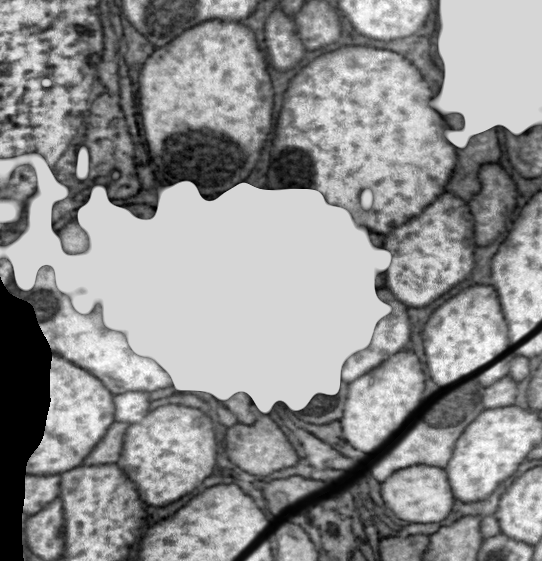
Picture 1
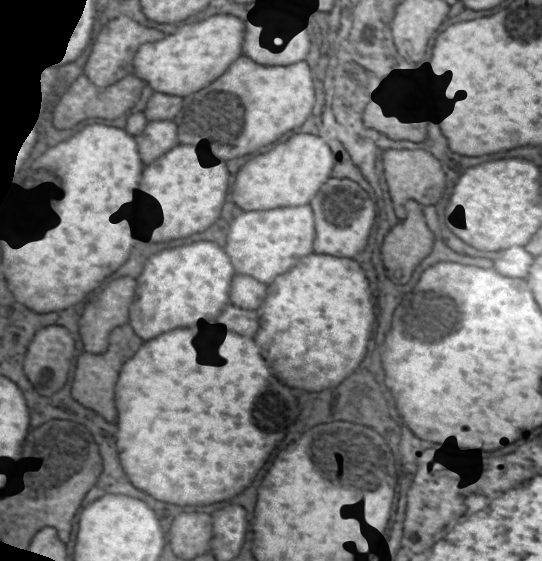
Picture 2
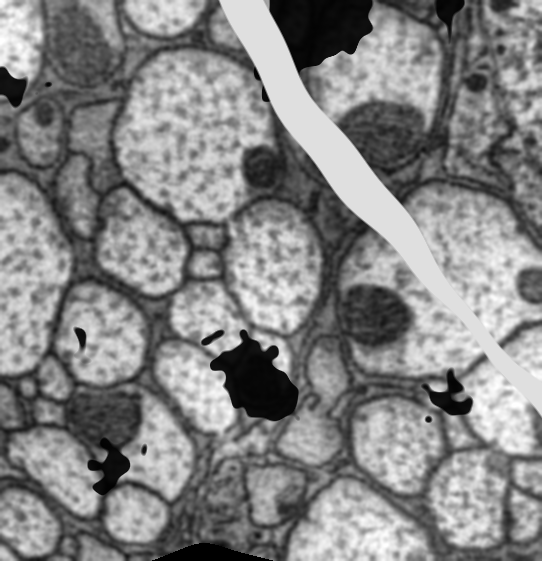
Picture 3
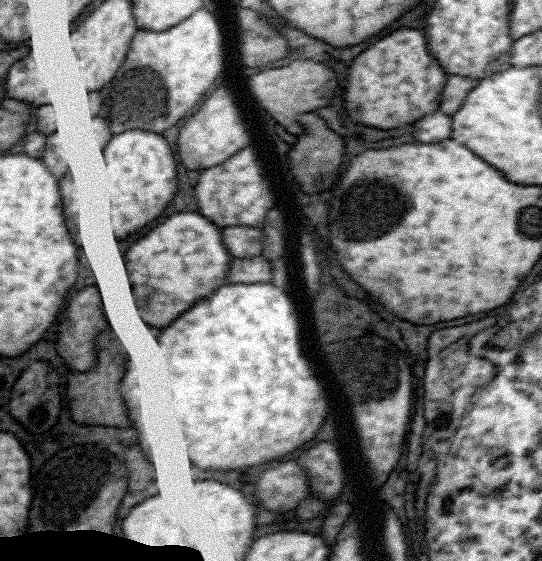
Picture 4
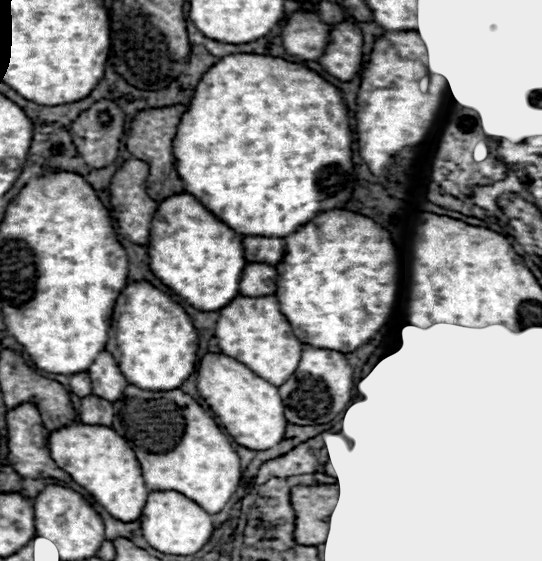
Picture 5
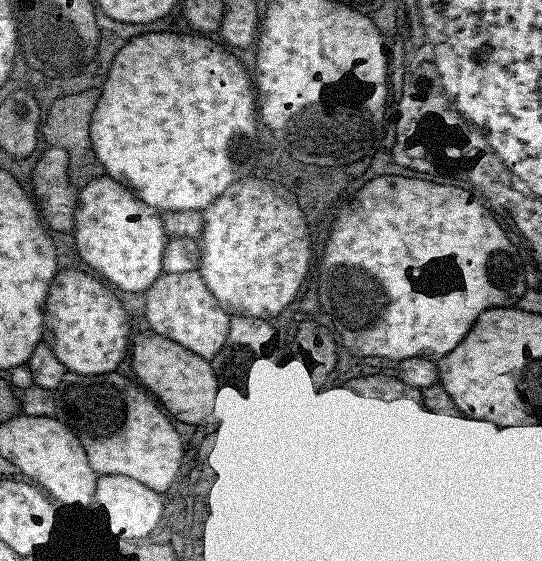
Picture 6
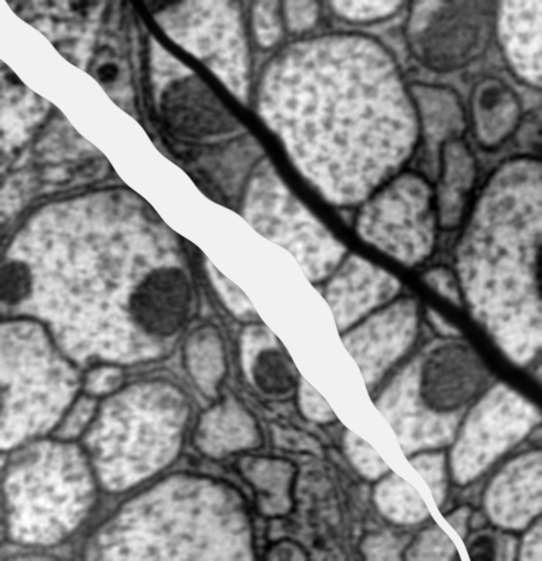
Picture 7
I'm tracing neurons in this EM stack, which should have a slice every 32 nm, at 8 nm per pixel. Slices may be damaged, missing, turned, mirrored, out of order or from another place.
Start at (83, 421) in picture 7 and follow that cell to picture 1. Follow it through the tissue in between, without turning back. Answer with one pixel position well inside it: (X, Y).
(108, 451)

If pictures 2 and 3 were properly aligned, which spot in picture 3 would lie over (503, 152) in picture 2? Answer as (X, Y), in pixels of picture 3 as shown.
(385, 495)

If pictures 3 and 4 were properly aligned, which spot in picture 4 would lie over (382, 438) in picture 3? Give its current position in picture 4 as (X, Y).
(383, 86)

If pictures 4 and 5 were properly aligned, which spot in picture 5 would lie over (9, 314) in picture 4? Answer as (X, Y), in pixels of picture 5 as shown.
(60, 215)

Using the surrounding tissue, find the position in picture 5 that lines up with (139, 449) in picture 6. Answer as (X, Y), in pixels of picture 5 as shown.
(194, 466)

